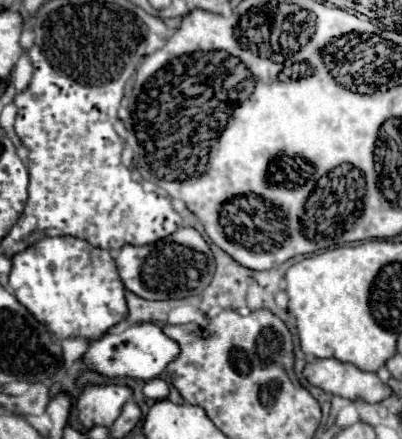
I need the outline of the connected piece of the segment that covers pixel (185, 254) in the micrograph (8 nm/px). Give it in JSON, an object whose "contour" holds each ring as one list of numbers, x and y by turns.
{"contour":[[180,227,170,237,150,245,124,245,116,257,116,267,124,287,144,299,182,299,200,295,216,271,208,243,194,227]]}

